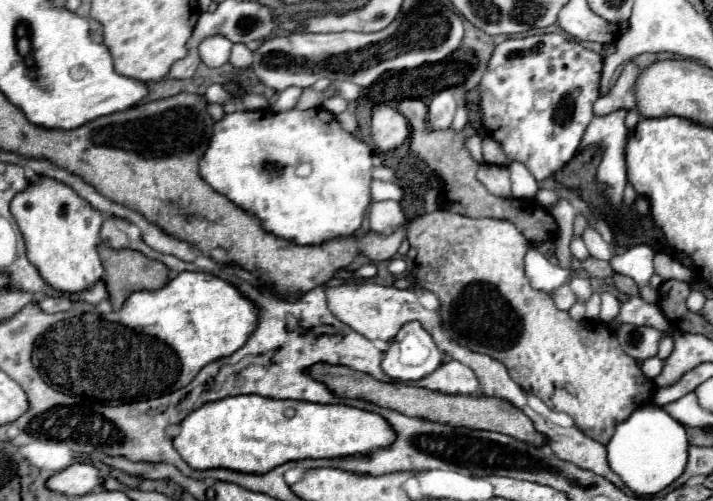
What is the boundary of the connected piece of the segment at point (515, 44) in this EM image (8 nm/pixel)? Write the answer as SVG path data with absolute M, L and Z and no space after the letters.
M536 34L526 38L510 38L496 46L488 70L480 82L480 108L488 134L494 134L510 160L526 164L538 182L554 176L566 162L572 160L586 126L594 118L592 104L600 96L602 56L586 50L582 44L562 34Z

